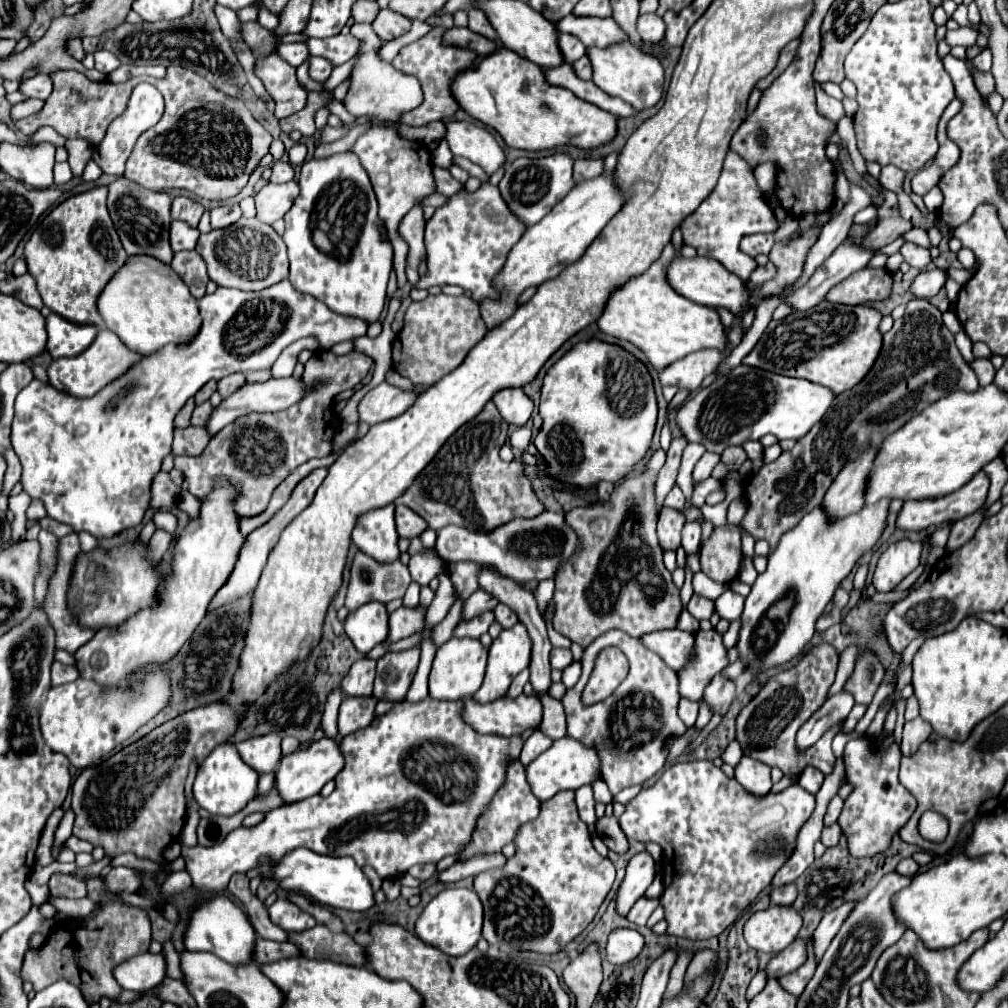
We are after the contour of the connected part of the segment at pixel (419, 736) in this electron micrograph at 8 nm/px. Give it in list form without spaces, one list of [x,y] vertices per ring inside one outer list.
[[[427,697],[421,703],[399,701],[389,713],[375,717],[375,721],[363,731],[343,737],[339,747],[345,765],[337,773],[337,787],[329,797],[315,795],[271,809],[259,825],[249,829],[237,827],[215,847],[181,847],[187,871],[193,877],[193,891],[199,895],[221,893],[233,873],[247,873],[257,865],[259,857],[267,855],[279,859],[297,847],[307,847],[331,857],[353,857],[359,867],[373,867],[381,879],[399,877],[413,865],[437,863],[445,855],[455,855],[465,843],[469,843],[477,817],[503,785],[505,765],[509,759],[519,757],[523,741],[521,737],[505,739],[499,735],[479,735],[463,719],[459,701],[435,701]]]

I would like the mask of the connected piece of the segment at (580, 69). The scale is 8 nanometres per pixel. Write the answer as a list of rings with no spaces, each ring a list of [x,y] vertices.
[[[583,55],[583,59],[577,59],[573,63],[573,69],[581,79],[591,79],[591,61],[587,59],[587,55]]]

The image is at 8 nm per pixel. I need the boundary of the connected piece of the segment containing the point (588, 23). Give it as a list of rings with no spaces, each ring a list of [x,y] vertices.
[[[567,15],[557,23],[559,33],[571,33],[583,41],[585,47],[609,47],[615,43],[631,43],[627,35],[623,35],[621,27],[613,17],[575,17]]]

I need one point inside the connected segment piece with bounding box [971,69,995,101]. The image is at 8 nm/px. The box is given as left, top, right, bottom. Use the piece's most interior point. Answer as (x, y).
(985, 83)

